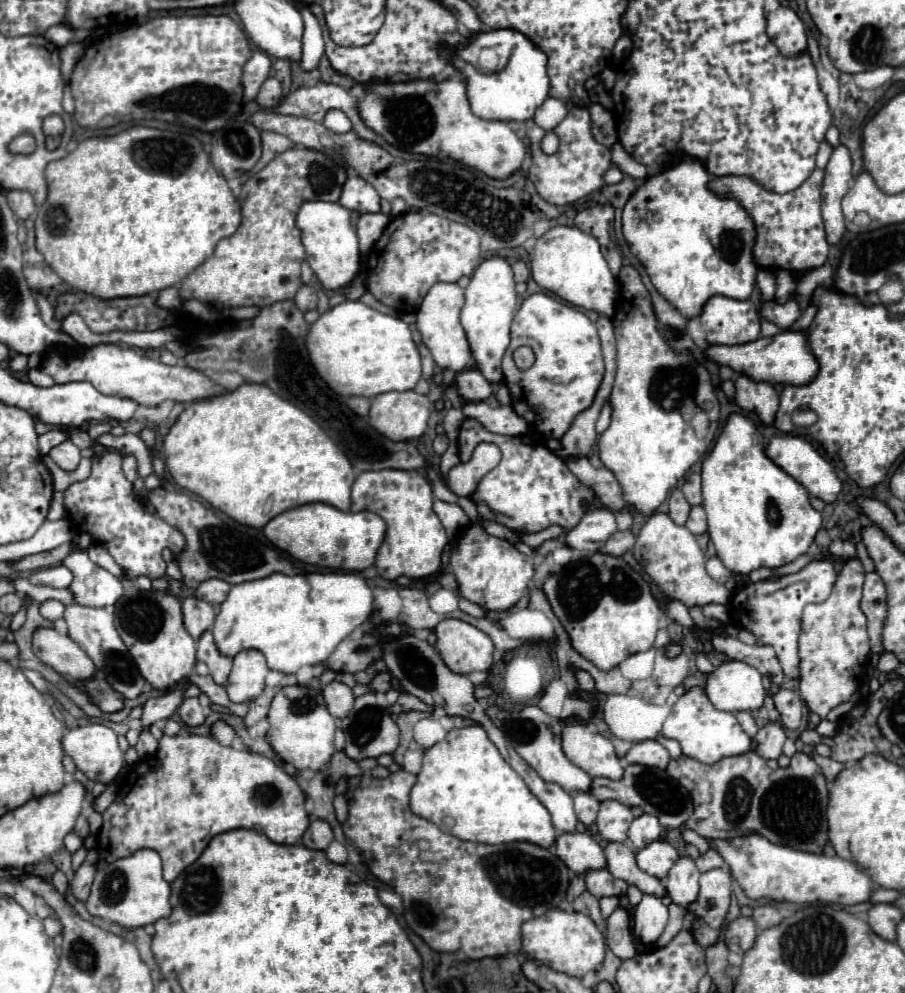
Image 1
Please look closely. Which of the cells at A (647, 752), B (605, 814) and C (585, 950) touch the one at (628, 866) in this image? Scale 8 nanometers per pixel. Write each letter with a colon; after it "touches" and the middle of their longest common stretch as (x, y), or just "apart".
A: apart
B: touches (616, 841)
C: apart

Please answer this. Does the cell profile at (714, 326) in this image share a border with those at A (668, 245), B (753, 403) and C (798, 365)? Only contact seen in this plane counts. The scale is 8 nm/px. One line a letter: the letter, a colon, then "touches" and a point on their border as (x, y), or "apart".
A: touches (722, 295)
B: apart
C: touches (735, 344)

